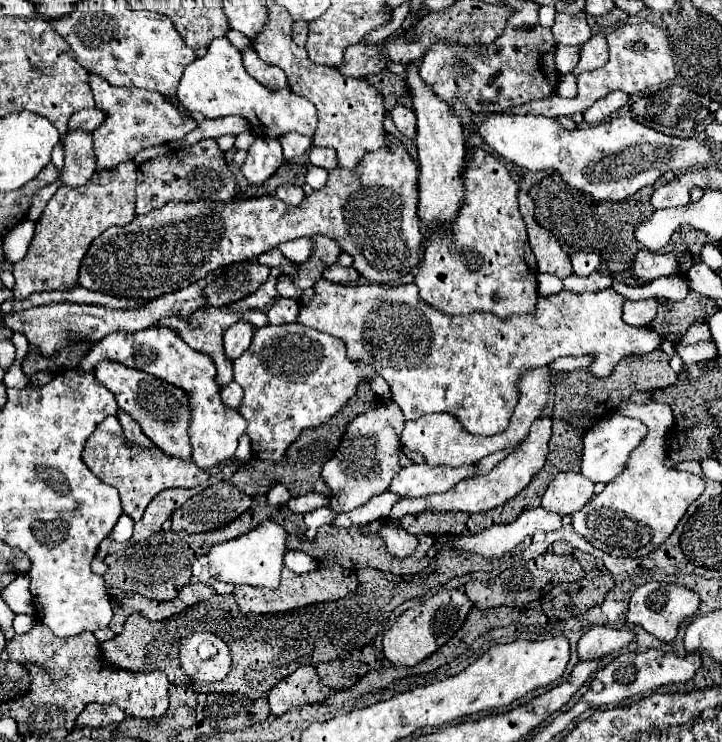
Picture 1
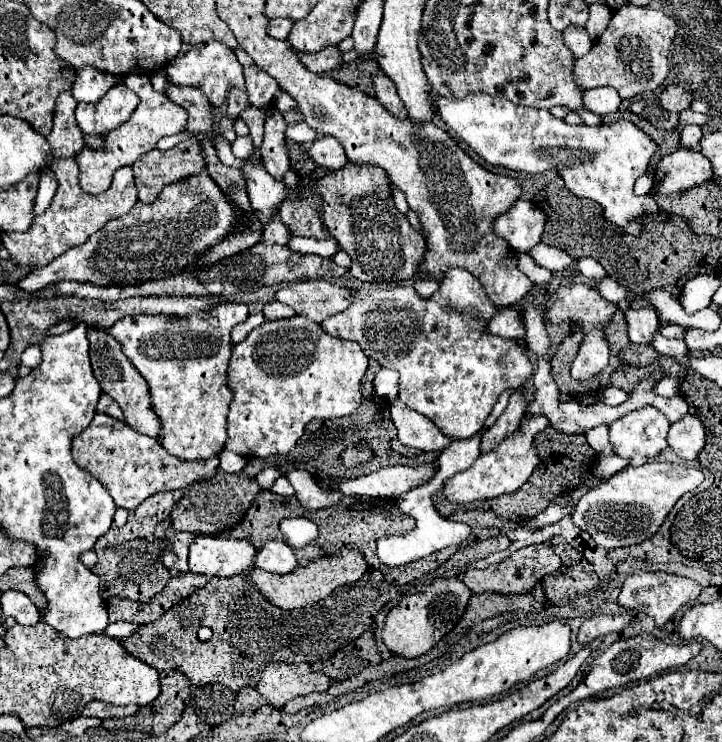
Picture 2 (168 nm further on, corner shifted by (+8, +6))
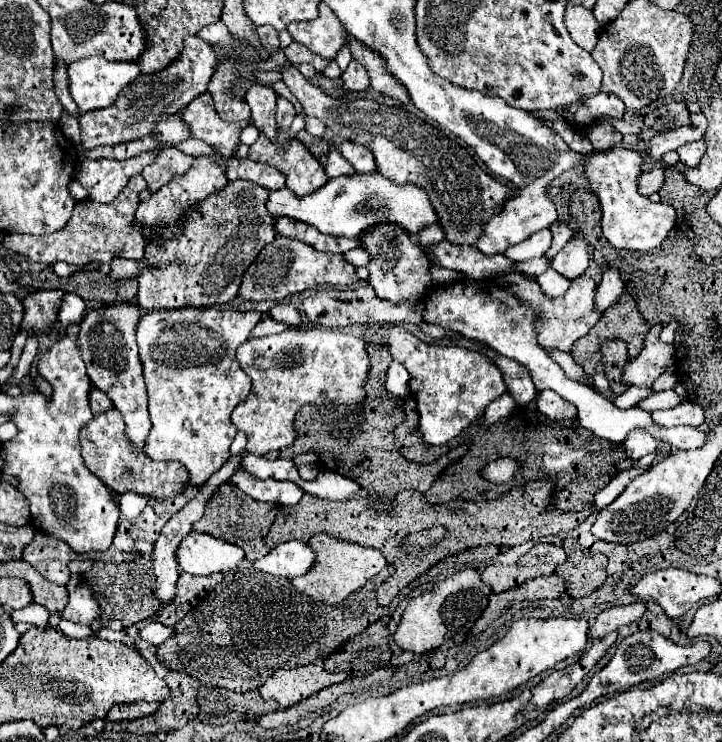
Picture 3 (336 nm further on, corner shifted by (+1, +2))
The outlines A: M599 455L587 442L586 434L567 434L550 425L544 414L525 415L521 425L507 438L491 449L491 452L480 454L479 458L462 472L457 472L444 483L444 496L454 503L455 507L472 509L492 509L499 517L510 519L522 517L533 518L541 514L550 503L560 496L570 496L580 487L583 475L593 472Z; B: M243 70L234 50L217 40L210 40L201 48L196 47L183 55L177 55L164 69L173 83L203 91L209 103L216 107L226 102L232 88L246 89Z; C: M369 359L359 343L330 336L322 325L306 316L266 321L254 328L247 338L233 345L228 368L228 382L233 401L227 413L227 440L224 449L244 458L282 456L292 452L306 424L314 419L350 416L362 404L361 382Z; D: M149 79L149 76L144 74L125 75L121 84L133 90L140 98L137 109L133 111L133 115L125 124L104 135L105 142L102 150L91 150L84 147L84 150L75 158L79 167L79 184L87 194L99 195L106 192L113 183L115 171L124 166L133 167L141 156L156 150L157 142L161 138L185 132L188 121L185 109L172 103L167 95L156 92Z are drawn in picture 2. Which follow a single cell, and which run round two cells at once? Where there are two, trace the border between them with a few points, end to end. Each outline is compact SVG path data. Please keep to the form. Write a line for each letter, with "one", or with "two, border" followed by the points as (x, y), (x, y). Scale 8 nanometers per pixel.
A: two, border (549, 425), (532, 439), (538, 460), (523, 485), (510, 493), (476, 500), (470, 506)
B: one
C: one
D: one

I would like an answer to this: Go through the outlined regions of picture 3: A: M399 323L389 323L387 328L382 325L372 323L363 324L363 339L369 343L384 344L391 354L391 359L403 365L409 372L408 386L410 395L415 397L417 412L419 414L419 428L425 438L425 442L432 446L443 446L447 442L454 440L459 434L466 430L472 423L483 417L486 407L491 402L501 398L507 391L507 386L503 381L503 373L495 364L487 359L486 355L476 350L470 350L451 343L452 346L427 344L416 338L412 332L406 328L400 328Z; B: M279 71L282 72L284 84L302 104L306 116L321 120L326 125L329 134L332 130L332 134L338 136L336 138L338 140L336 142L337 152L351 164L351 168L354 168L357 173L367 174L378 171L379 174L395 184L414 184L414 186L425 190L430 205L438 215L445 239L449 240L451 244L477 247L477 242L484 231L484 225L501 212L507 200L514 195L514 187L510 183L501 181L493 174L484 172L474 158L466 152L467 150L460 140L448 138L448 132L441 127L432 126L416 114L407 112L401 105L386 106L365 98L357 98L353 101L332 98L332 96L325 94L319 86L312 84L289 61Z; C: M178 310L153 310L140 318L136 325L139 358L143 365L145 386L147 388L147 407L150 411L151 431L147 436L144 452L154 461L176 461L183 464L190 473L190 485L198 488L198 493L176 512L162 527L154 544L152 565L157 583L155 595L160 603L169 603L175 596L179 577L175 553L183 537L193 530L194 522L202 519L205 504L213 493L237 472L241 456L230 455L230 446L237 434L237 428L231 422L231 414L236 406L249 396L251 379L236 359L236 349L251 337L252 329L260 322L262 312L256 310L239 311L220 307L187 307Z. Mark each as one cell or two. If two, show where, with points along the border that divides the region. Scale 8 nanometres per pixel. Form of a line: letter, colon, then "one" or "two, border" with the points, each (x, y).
A: one
B: two, border (338, 140), (347, 139), (365, 146), (373, 155), (377, 170)
C: two, border (230, 456), (213, 473), (198, 488)

